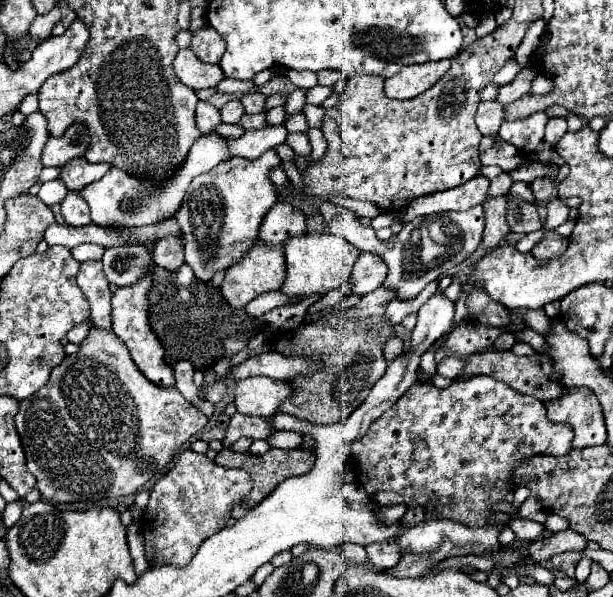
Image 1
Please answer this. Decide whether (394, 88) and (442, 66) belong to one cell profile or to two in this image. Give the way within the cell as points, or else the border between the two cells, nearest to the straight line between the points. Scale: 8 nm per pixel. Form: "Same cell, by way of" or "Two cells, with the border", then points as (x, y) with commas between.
Same cell, by way of (403, 79), (419, 74)

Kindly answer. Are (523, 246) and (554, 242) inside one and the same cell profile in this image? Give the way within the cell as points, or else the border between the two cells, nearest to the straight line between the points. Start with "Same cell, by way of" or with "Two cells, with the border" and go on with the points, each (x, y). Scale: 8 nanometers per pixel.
Two cells, with the border (531, 254), (531, 250), (539, 242), (541, 242), (541, 240), (545, 239), (546, 231)

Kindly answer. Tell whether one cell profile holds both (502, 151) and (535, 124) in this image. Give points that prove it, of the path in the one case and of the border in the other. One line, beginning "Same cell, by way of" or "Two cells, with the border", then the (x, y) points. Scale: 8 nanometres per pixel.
Two cells, with the border (498, 135), (503, 140), (509, 142), (509, 144), (513, 144), (514, 147), (517, 147), (518, 151), (521, 151), (521, 154), (524, 155), (526, 159)

